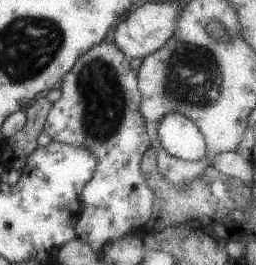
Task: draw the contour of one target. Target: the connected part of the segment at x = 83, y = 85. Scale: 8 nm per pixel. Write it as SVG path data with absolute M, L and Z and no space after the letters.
M114 42L92 45L75 61L75 65L63 76L58 86L60 98L51 104L45 117L43 130L50 139L75 146L84 146L94 154L97 162L92 177L83 185L79 195L79 219L74 224L75 237L87 241L92 248L106 245L124 237L130 229L148 229L151 207L155 204L155 193L147 186L139 165L143 153L150 147L146 122L139 113L139 94L137 74L130 68L130 59L124 55Z

